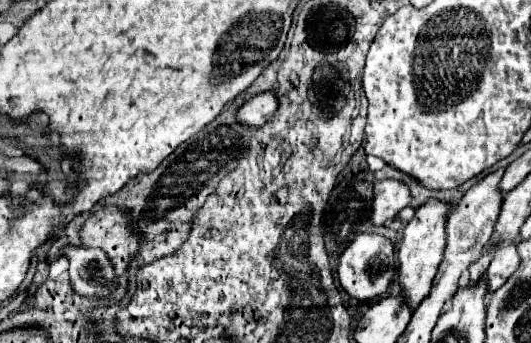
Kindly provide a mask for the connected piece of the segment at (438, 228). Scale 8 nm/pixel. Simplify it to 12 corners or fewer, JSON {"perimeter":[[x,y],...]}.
{"perimeter":[[430,199],[398,249],[402,301],[430,295],[444,251],[450,203]]}

